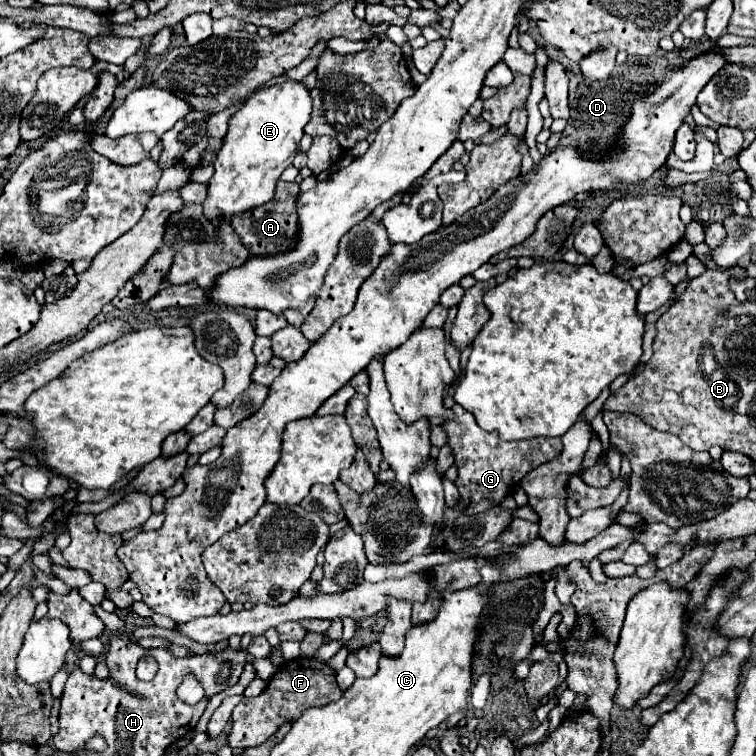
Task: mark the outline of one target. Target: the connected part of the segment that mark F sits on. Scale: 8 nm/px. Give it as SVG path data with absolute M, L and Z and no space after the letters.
M297 657L293 661L287 661L267 683L265 691L259 697L253 699L243 699L235 709L233 709L233 729L229 735L229 745L235 747L257 747L265 743L283 723L297 721L301 713L309 707L319 707L327 705L331 701L337 701L343 695L343 691L337 687L335 681L335 671L315 659L315 657Z

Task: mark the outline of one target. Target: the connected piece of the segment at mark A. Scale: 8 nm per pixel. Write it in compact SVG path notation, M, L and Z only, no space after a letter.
M279 179L275 197L267 205L259 205L255 209L249 209L247 213L231 215L231 227L235 229L243 245L247 245L251 255L273 255L291 249L297 235L297 209L295 209L297 193L299 193L297 183L285 183Z

